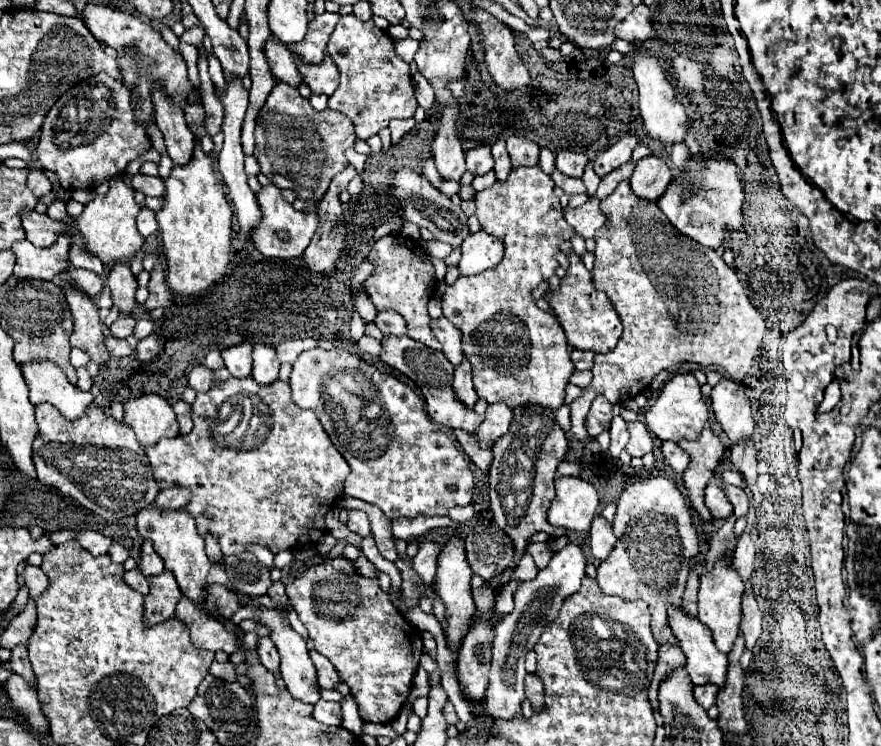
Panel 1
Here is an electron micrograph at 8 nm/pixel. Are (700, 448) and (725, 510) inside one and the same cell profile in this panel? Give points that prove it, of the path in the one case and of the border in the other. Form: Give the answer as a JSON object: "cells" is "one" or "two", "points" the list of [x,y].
{"cells":"two","points":[[713,519],[711,512],[709,511],[709,508],[705,505],[704,494],[706,486],[709,484],[709,481],[712,480],[714,476],[718,475]]}

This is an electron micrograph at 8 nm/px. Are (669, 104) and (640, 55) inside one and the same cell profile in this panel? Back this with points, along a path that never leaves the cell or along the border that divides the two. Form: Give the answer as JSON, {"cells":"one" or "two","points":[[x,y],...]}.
{"cells":"one","points":[[654,82]]}

